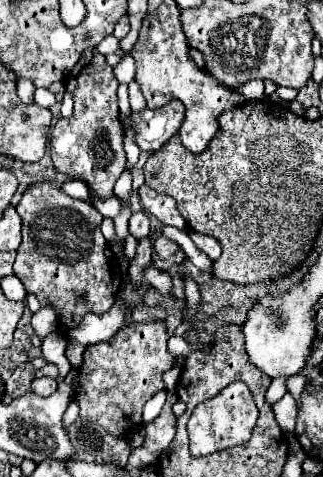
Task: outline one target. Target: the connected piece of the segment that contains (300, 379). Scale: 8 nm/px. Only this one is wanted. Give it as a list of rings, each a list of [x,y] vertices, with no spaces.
[[[297,373],[297,375],[293,375],[293,377],[289,377],[287,379],[287,391],[295,397],[297,406],[299,405],[301,389],[305,387],[305,375],[301,375],[301,373]]]

